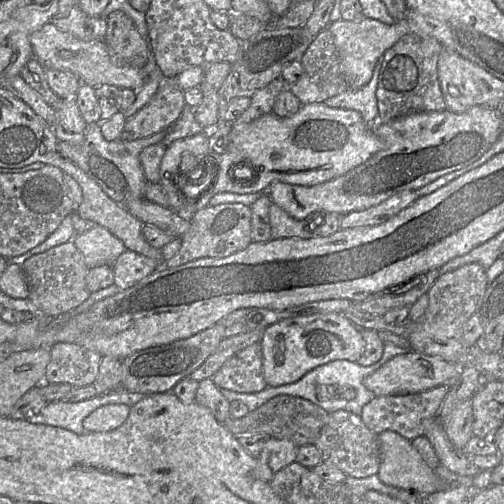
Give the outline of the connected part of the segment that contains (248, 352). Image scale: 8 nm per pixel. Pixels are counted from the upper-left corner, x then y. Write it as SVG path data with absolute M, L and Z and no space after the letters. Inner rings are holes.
M260 342L234 354L210 379L218 388L238 393L255 393L266 388Z

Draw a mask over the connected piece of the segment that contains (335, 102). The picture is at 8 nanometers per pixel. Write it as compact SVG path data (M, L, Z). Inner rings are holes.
M381 56L373 68L371 79L367 84L359 89L347 89L336 96L328 98L323 102L324 105L333 108L356 110L361 114L363 121L368 124L377 121L376 90L382 61L383 58Z

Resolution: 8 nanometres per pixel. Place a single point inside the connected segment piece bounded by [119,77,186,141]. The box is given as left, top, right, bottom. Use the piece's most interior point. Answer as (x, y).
(165, 106)

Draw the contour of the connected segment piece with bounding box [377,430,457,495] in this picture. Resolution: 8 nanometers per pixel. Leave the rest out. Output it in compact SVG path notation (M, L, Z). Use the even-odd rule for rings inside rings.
M385 430L378 434L378 444L380 449L380 465L377 476L387 486L411 491L420 495L428 495L442 491L457 482L447 482L440 478L435 469L430 468L423 460L419 452L408 440L400 434Z

